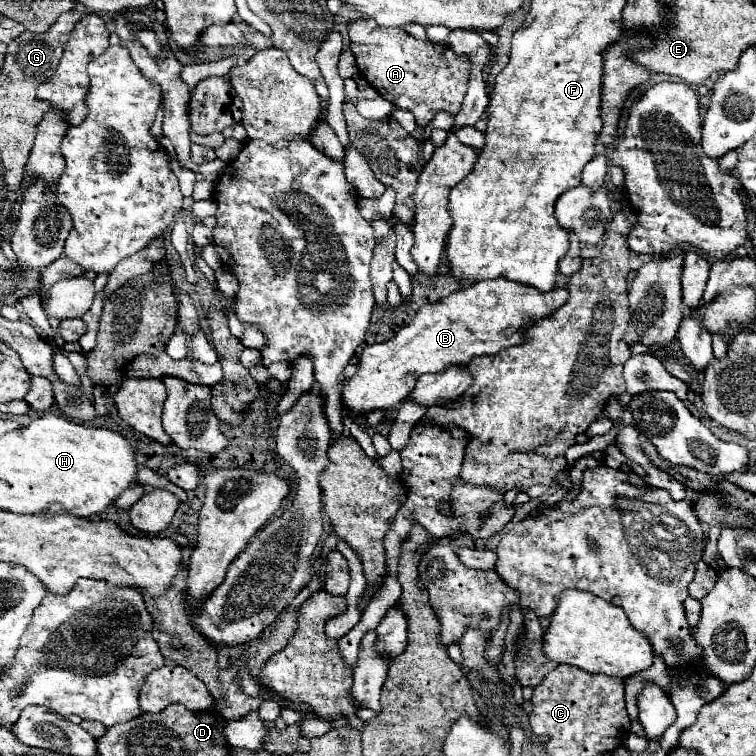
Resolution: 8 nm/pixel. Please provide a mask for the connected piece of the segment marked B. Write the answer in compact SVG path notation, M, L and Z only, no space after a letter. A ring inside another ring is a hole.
M485 279L437 303L423 305L415 313L415 321L405 325L393 339L365 347L359 371L343 381L343 407L353 415L391 409L405 401L421 375L443 373L451 365L467 365L477 355L495 355L509 345L521 343L521 335L529 325L553 315L567 299L569 291L565 287L541 293L509 279Z

